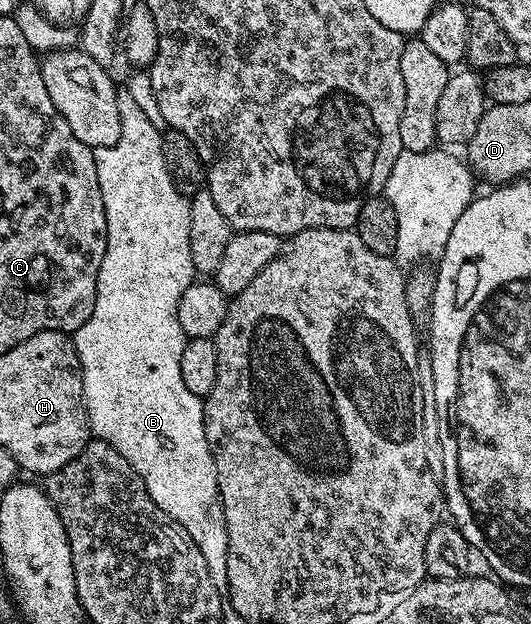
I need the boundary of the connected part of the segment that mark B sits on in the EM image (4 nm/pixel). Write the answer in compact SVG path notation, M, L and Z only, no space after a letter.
M119 90L118 104L120 141L111 147L93 148L96 177L100 181L106 214L106 252L104 261L100 261L96 281L96 305L92 317L88 317L88 321L84 321L72 335L82 366L86 422L89 434L114 446L116 453L120 453L120 457L124 457L142 478L152 501L156 501L156 505L175 519L192 541L196 541L200 553L204 553L216 589L225 592L228 533L226 520L222 517L216 465L212 449L208 449L203 400L188 393L188 385L184 385L184 377L180 377L180 353L184 353L187 340L184 329L180 329L180 297L184 297L184 289L196 279L190 244L192 208L164 161L162 131L148 121L148 116L141 111L140 105L136 105L129 91Z

